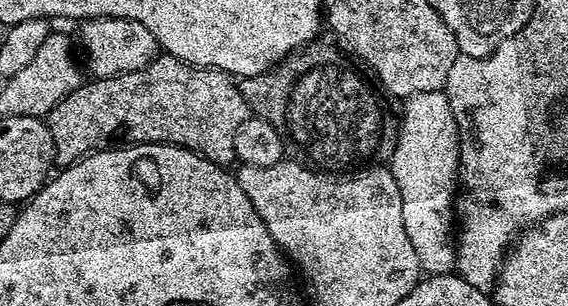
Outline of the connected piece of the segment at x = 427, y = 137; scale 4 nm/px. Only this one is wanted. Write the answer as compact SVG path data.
M442 90L416 93L404 105L395 134L397 146L391 149L391 172L397 184L395 193L401 202L403 227L426 274L453 273L457 263L453 192L456 189L458 192L461 168L459 127L449 97Z

